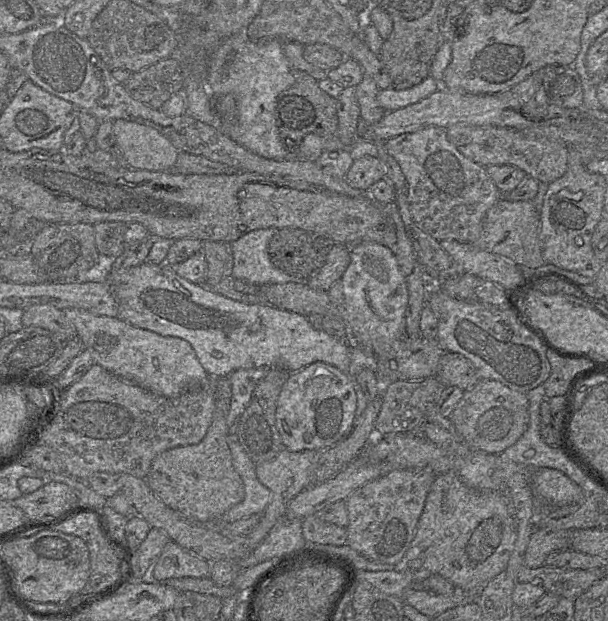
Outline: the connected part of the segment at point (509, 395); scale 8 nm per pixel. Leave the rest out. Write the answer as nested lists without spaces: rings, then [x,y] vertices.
[[[478,380],[464,391],[449,416],[456,432],[472,448],[500,454],[513,445],[525,432],[529,423],[526,394],[510,389],[495,380]]]

